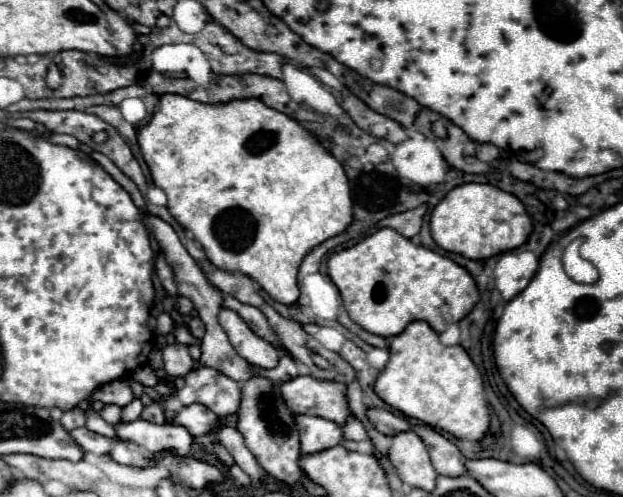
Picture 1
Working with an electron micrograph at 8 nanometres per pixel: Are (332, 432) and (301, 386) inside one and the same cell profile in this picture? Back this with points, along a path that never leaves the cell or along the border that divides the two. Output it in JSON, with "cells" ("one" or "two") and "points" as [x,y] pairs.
{"cells":"two","points":[[294,414],[308,414],[315,415],[318,417],[325,417],[328,418],[330,421],[335,421],[336,423],[338,423],[338,425],[342,426]]}

